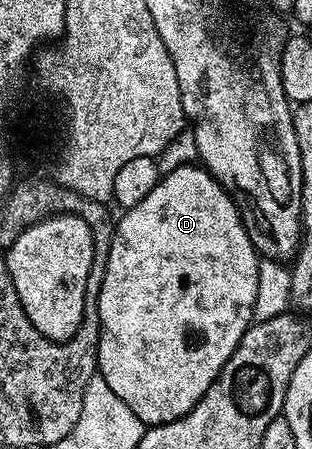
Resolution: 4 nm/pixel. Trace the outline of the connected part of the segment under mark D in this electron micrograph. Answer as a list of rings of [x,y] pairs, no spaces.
[[[202,165],[196,167],[175,167],[171,172],[164,174],[160,178],[157,185],[153,185],[153,193],[149,193],[149,197],[144,197],[141,201],[137,201],[137,205],[126,208],[122,212],[123,216],[118,216],[115,223],[115,236],[111,238],[111,248],[109,249],[109,261],[105,265],[105,273],[103,279],[98,280],[100,285],[99,295],[99,366],[98,374],[105,377],[105,381],[109,385],[109,389],[113,389],[113,393],[117,393],[117,397],[121,397],[121,401],[125,401],[125,405],[129,405],[129,409],[133,409],[133,413],[137,413],[137,417],[141,417],[144,425],[154,425],[157,423],[168,423],[169,421],[177,421],[181,417],[185,417],[197,405],[197,401],[201,401],[201,397],[209,389],[209,385],[213,385],[213,381],[221,373],[221,369],[225,365],[225,361],[229,361],[229,357],[239,347],[241,337],[246,333],[248,327],[253,322],[255,313],[255,302],[257,301],[257,269],[259,268],[259,260],[261,258],[258,251],[251,244],[249,233],[243,224],[243,218],[239,216],[239,207],[235,204],[231,195],[211,176],[210,171]]]

